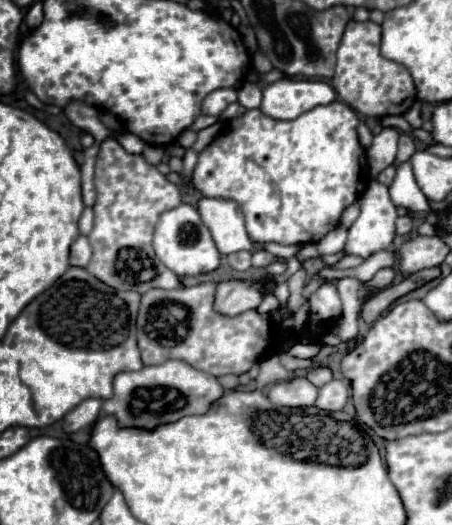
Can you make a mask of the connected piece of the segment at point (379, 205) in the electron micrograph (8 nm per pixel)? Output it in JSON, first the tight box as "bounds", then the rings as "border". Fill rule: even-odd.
{"bounds":[346,180,398,258],"border":[[[378,180],[370,182],[370,186],[366,188],[366,192],[360,198],[360,206],[362,206],[360,216],[356,218],[356,222],[348,230],[346,252],[348,254],[358,254],[362,258],[368,258],[374,252],[392,246],[392,240],[396,236],[396,218],[398,218],[398,212],[396,212],[394,202],[390,200],[388,188],[384,184],[380,184]]]}

